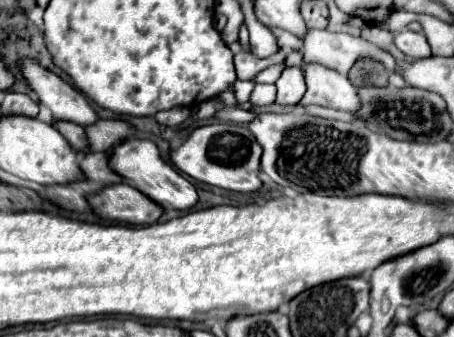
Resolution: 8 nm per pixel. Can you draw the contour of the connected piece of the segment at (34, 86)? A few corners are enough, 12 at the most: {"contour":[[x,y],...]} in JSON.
{"contour":[[24,59],[22,73],[54,121],[82,127],[98,113],[80,91]]}

